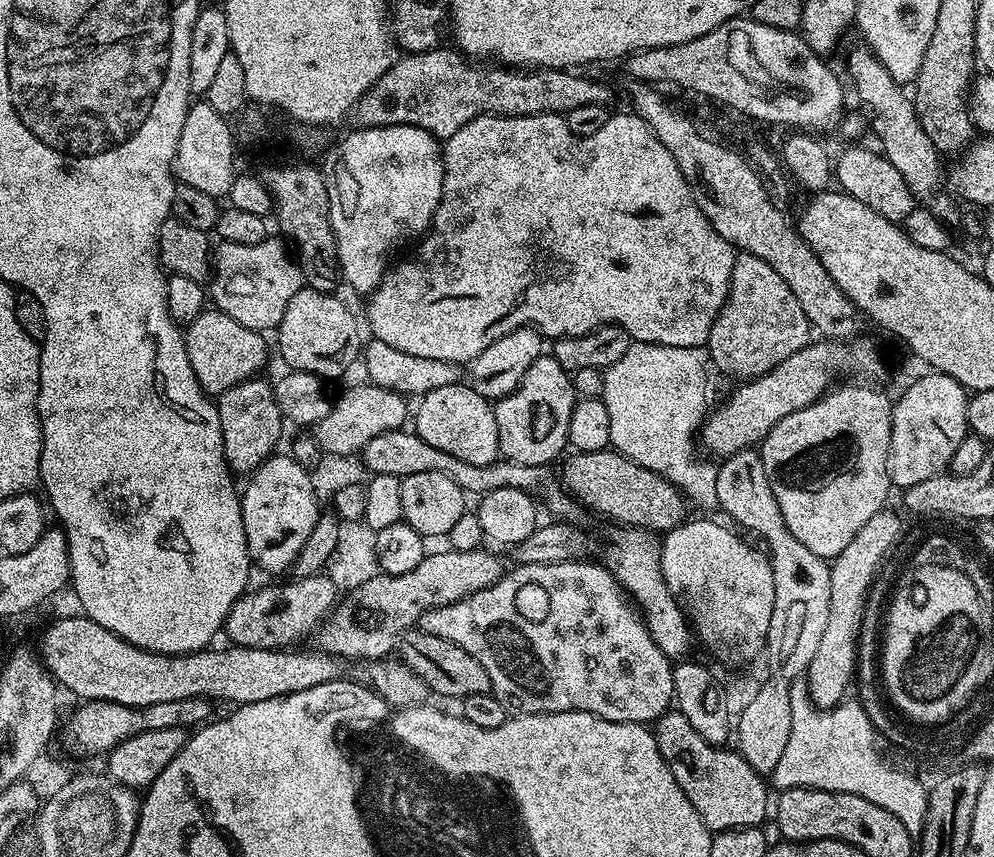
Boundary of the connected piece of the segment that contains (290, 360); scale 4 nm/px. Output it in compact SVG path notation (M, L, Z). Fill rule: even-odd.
M305 286L294 294L294 298L290 298L290 306L286 306L286 314L282 314L278 335L280 356L291 371L314 374L331 382L355 360L357 363L362 352L360 324L355 314L338 297L331 292L319 292Z

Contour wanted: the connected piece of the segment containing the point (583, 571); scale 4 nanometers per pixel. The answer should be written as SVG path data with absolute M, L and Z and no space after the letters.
M573 559L558 561L556 564L519 565L513 567L511 570L505 571L504 577L498 582L494 582L494 586L478 590L453 604L426 610L422 614L418 628L426 634L444 638L447 642L452 642L455 646L461 647L467 654L473 655L490 676L492 695L501 700L504 707L513 713L589 712L610 722L651 725L673 707L673 696L675 694L673 661L666 654L662 654L662 650L658 650L654 638L650 638L650 630L647 624L644 623L643 615L626 599L620 584L608 571L607 567L603 563L582 563L584 562L579 559Z

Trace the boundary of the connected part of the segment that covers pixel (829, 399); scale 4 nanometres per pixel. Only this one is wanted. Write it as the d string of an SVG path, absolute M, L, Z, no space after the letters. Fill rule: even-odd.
M844 382L825 392L821 400L782 418L766 439L760 441L758 451L762 466L766 466L766 478L770 478L772 493L778 498L782 518L790 534L794 534L806 550L825 558L835 558L850 546L854 534L858 534L874 514L885 511L888 491L894 488L888 473L892 406L890 396L888 400L887 394L879 392L876 386Z

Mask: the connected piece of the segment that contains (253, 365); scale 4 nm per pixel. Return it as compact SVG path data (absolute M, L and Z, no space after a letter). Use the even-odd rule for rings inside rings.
M208 306L198 314L198 318L194 318L194 322L187 324L184 345L190 366L204 391L219 394L263 373L260 371L268 360L268 344L264 338L253 328L242 326L242 322L234 322L234 318L219 308Z

